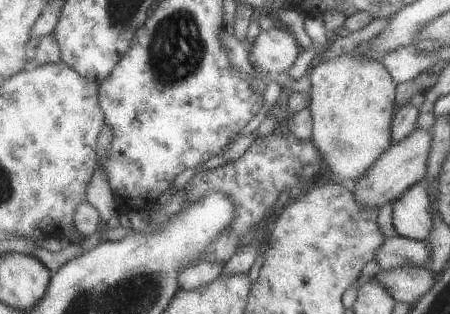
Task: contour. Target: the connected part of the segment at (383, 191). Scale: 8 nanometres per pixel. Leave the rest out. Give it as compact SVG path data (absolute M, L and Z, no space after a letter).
M415 125L409 135L405 135L401 141L391 144L388 149L381 153L377 161L365 171L361 179L355 183L345 183L353 199L363 207L375 207L379 210L381 205L389 201L397 200L413 183L424 182L426 175L427 155L431 143L431 129L424 129Z

